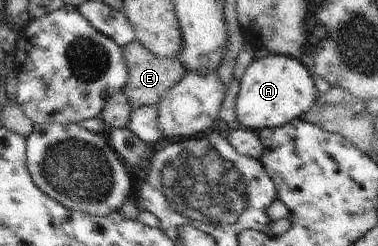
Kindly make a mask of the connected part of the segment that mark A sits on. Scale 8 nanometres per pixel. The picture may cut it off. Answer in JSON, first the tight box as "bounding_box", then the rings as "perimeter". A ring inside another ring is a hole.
{"bounding_box":[236,53,318,130],"perimeter":[[[270,53],[262,58],[254,58],[243,74],[237,94],[236,115],[239,123],[250,130],[278,129],[310,111],[318,99],[311,72],[298,59],[282,54]]]}

